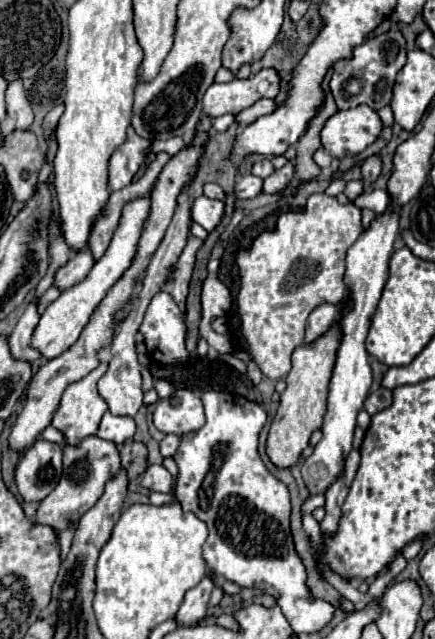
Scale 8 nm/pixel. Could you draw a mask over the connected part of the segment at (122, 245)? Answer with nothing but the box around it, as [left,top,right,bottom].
[32,195,150,359]

